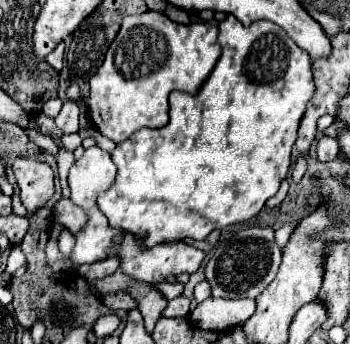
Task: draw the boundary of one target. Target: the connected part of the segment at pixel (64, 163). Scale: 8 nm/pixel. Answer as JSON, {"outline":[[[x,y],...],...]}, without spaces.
{"outline":[[[55,140],[57,142],[57,146],[59,146],[59,158],[57,158],[57,166],[59,166],[59,182],[62,189],[62,195],[65,198],[70,197],[70,188],[68,186],[68,174],[69,168],[73,166],[73,154],[71,152],[65,152],[63,148],[61,148],[61,144],[59,144],[59,140]]]}

